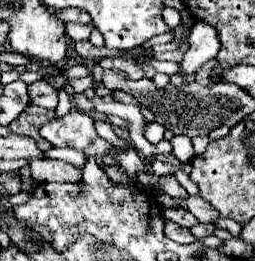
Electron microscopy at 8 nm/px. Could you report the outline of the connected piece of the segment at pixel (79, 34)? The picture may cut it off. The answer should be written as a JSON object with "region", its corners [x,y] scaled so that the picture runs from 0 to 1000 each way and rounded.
{"region":[[[267,84],[267,92],[259,92],[259,130],[267,130],[282,153],[329,153],[329,146],[353,138],[361,107],[369,107],[369,92],[329,100],[329,92],[282,92],[282,84]]]}

